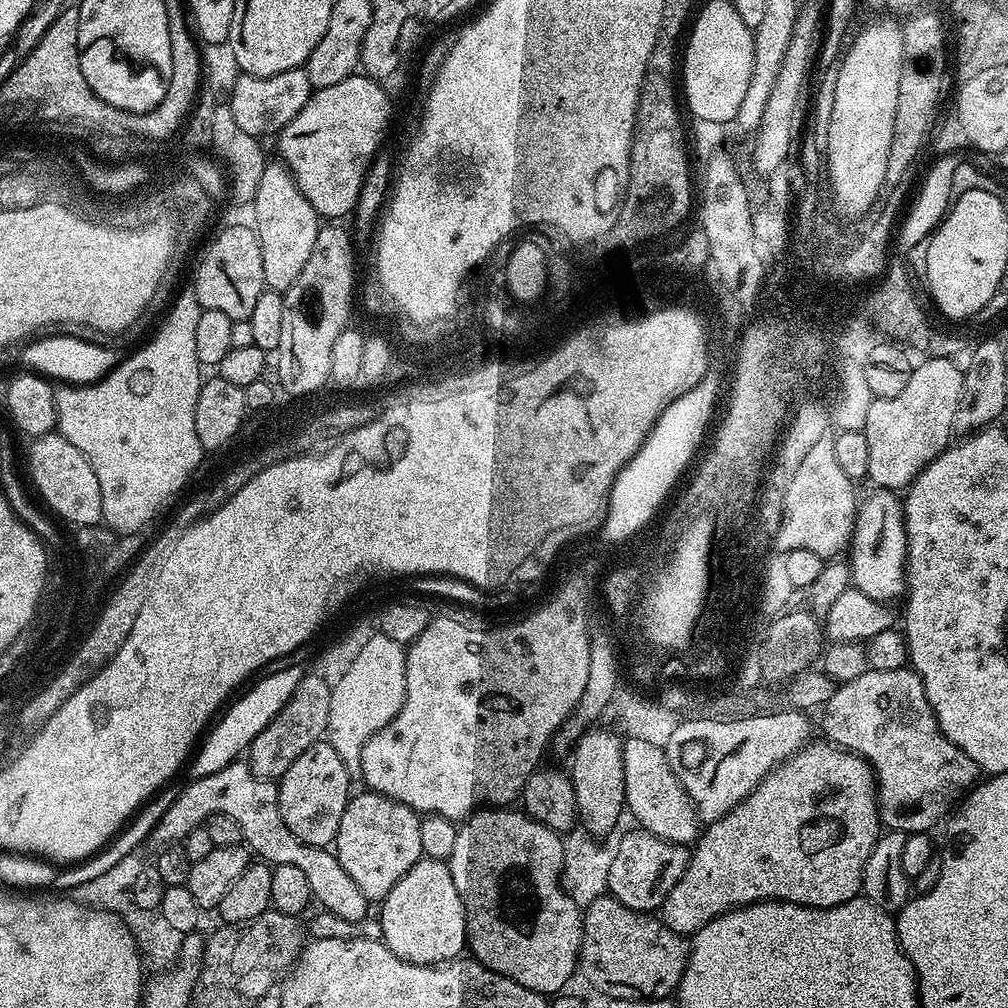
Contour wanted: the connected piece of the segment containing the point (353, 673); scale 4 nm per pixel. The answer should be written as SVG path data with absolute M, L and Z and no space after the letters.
M375 634L359 651L351 663L350 670L343 675L330 694L330 718L326 739L342 758L349 777L362 777L362 746L378 734L402 710L406 698L406 658L405 645L394 642L394 638Z

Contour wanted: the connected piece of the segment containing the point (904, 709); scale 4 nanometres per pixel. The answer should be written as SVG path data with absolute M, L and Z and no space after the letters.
M905 666L898 670L869 670L864 672L858 678L854 678L850 682L839 685L836 693L827 700L822 706L824 712L824 732L829 741L838 748L843 748L846 752L852 752L856 756L868 761L872 766L873 772L876 774L876 782L878 785L878 803L880 805L880 822L885 829L893 832L902 832L911 834L913 832L931 833L932 827L943 821L961 803L962 797L977 783L978 769L976 763L970 758L970 754L966 754L958 746L954 746L954 742L950 742L950 738L946 738L946 734L942 734L942 730L938 726L938 718L934 714L934 710L930 706L930 702L926 698L926 690L922 686L922 678L911 667Z

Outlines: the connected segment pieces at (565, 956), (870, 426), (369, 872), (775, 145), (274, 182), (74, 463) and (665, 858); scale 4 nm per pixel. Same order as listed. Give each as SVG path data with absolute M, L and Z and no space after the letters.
M488 806L483 810L477 810L463 821L458 827L458 839L454 841L454 854L446 862L450 874L454 878L454 886L458 886L458 894L464 903L466 910L466 922L468 923L467 947L472 948L471 955L484 964L492 972L502 974L522 986L526 986L535 992L545 994L556 994L567 986L567 979L578 971L580 958L580 939L584 933L582 927L582 912L578 905L568 896L561 884L561 868L563 866L564 841L561 833L548 828L542 822L538 822L527 811L511 812L513 809L508 806Z
M936 357L924 358L924 360L915 365L910 374L910 382L906 382L902 394L897 394L894 398L875 398L870 406L869 413L866 414L866 426L863 432L866 434L866 443L870 449L870 470L867 474L869 481L873 480L876 483L875 487L880 490L899 490L907 489L908 485L916 479L916 475L922 471L927 464L934 458L938 458L938 454L942 454L944 449L948 447L950 441L954 436L954 414L958 414L958 402L962 398L962 382L964 381L964 374L961 365L956 365L957 361L952 358Z
M363 791L357 796L355 793L349 799L346 810L342 814L342 823L338 825L334 851L338 862L342 862L342 870L346 870L350 878L354 878L358 890L362 890L362 894L366 894L370 902L379 902L386 898L386 894L390 894L390 890L394 890L398 878L402 878L406 870L410 870L410 866L417 864L424 856L418 831L420 816L410 806L391 800L389 796L383 796L381 792Z
M808 4L799 9L794 22L794 34L790 34L790 46L786 46L786 58L782 58L782 70L778 70L778 82L774 82L774 94L770 94L768 109L764 115L764 123L756 129L754 139L756 145L752 148L752 164L760 174L769 169L777 169L786 164L787 156L792 152L792 139L797 139L796 111L800 108L800 95L804 92L804 83L810 80L810 73L817 59L818 49L822 43L822 10L816 4Z
M265 163L262 178L256 187L256 197L251 200L252 220L256 237L262 250L262 274L265 289L283 293L302 274L310 259L310 250L318 242L322 217L310 206L310 202L296 185L296 180L283 163Z
M59 431L47 432L45 436L37 436L28 448L28 472L32 475L31 487L40 491L40 496L61 516L72 524L100 524L102 520L102 490L98 490L98 478L90 462L80 453L78 446L70 446L70 442Z
M636 826L633 829L633 832L623 833L614 862L610 865L607 891L624 906L652 914L664 905L670 890L674 890L682 878L690 852L685 845L663 840L645 828Z

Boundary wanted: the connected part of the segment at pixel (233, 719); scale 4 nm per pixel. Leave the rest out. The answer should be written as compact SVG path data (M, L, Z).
M288 666L276 672L270 673L258 681L244 696L240 697L219 720L207 731L203 740L199 743L193 758L189 761L189 777L208 777L224 769L243 755L253 739L260 733L270 721L277 716L278 710L293 696L298 682L304 675L304 670L298 666Z

